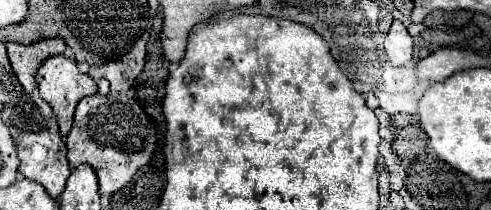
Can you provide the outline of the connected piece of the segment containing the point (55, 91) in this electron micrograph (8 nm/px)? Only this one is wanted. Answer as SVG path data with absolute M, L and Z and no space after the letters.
M63 54L59 56L51 56L49 60L45 60L37 72L37 84L39 84L39 94L41 98L53 108L55 116L57 116L57 122L59 122L59 132L61 136L65 138L67 132L71 130L71 122L73 122L73 110L77 106L77 102L83 98L83 96L91 96L91 94L97 94L97 84L91 76L79 72L77 68L77 62L73 58L67 58Z

